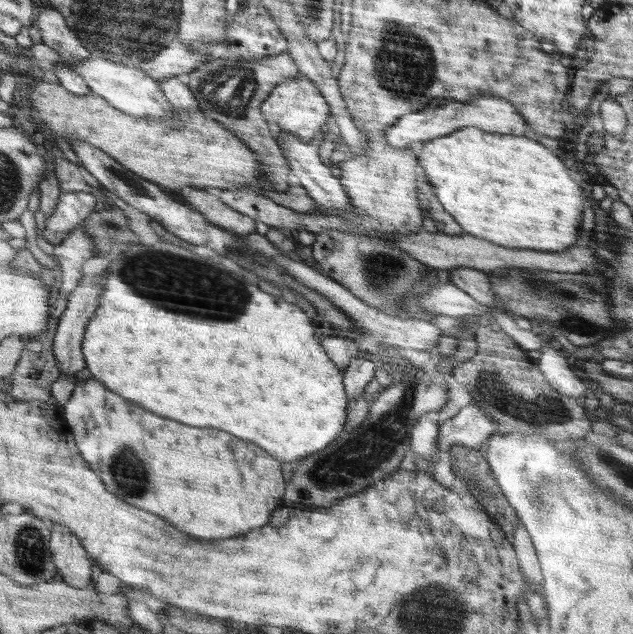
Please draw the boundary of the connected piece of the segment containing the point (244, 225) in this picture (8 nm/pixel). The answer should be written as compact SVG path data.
M190 187L181 189L184 204L189 204L198 210L209 223L226 229L237 235L248 235L256 232L255 221L219 200L210 190Z

